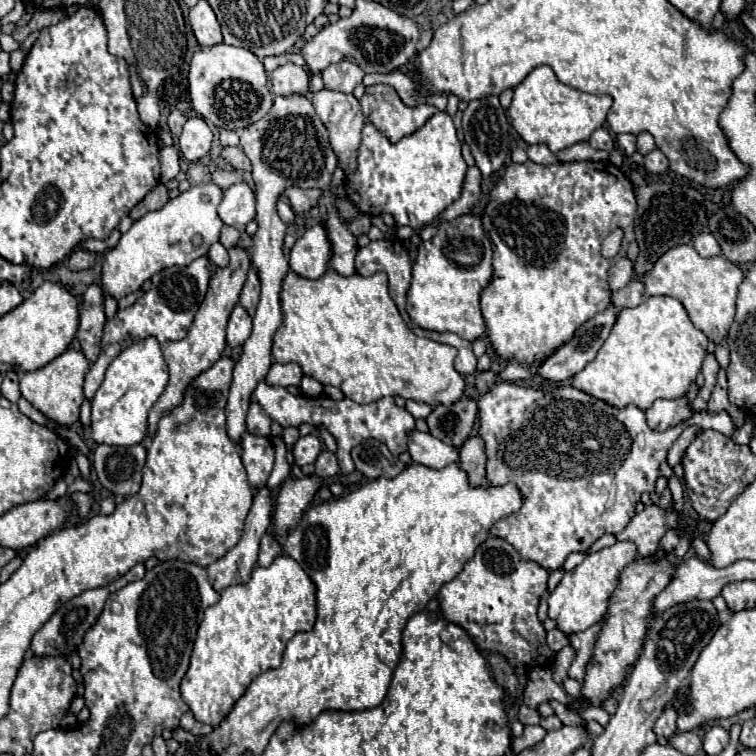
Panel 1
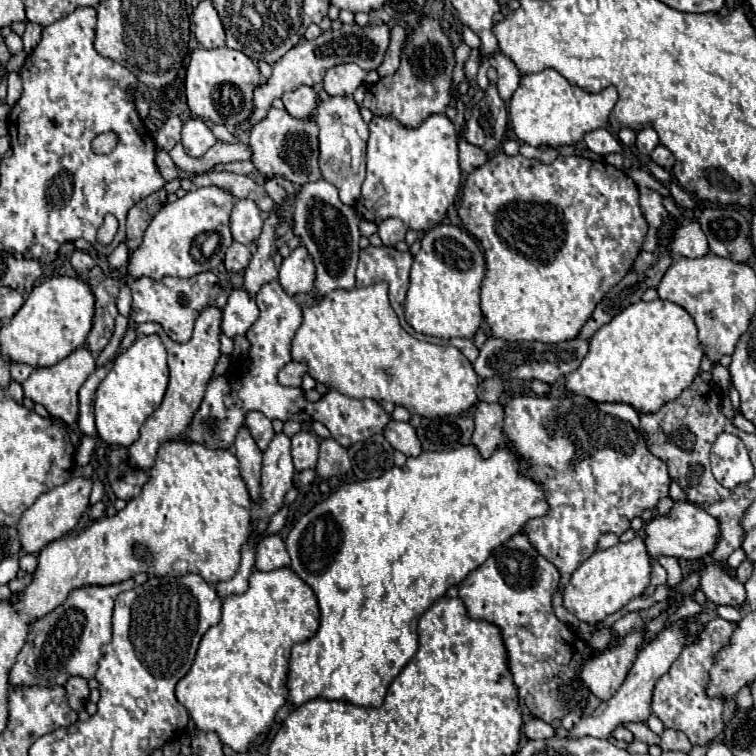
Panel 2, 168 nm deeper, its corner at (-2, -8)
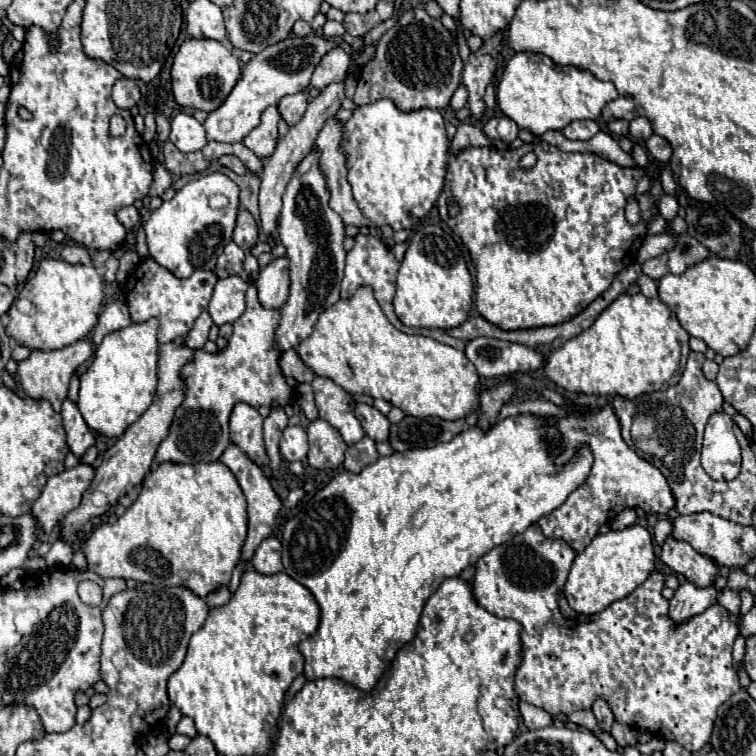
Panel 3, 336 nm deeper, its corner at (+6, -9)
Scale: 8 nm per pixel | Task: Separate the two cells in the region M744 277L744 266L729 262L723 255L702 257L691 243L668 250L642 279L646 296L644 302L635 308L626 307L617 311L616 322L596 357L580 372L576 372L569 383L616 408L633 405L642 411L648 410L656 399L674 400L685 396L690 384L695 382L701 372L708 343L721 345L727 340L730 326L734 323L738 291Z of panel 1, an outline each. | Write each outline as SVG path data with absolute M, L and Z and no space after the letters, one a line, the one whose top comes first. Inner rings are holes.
M693 244L676 246L654 263L652 270L643 277L645 296L664 295L682 302L692 324L708 341L715 345L725 343L737 309L737 297L741 282L744 281L744 266L729 262L723 255L706 258L694 250Z
M647 296L635 308L617 311L616 322L594 360L569 380L571 386L616 408L633 405L648 410L656 399L685 396L701 372L707 356L708 338L690 320L680 300L670 296Z

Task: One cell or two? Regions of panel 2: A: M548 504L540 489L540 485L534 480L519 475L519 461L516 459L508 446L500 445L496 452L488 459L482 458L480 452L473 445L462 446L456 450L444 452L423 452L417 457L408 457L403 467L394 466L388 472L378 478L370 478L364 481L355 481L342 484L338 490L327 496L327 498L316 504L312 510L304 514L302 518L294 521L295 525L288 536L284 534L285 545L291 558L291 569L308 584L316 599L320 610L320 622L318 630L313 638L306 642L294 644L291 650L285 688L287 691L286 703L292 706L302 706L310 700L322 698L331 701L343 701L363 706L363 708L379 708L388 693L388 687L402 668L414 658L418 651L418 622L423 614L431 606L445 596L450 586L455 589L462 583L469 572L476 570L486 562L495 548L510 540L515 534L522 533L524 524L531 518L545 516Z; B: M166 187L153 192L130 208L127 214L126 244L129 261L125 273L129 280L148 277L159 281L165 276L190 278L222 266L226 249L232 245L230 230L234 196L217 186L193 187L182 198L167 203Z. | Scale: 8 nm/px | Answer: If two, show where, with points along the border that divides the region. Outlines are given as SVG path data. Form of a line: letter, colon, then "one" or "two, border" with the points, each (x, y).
A: one
B: two, border (166, 202), (145, 228), (138, 245), (129, 251)

